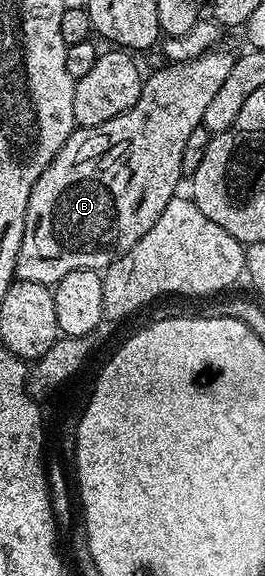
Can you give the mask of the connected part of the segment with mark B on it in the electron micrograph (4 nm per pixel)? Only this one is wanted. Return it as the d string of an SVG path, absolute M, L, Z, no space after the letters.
M214 47L194 60L166 63L166 68L150 76L148 73L141 86L139 102L135 102L131 110L111 118L111 122L103 122L103 126L77 128L69 135L67 142L63 142L63 150L55 154L51 166L39 174L39 182L35 182L31 190L16 279L52 286L61 281L63 274L71 274L71 270L104 270L159 222L159 214L163 214L167 202L178 195L183 180L181 163L187 137L191 130L202 127L201 119L207 105L215 98L219 86L223 86L227 74L231 74L234 53L221 47Z

